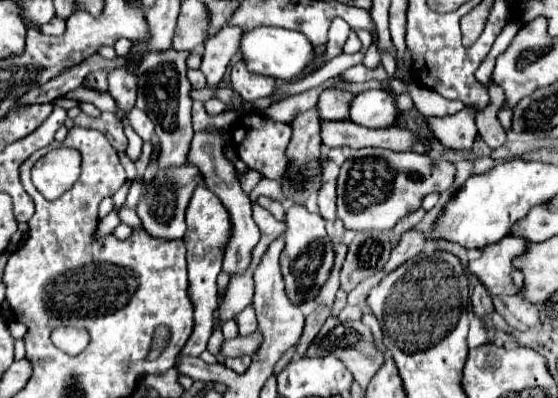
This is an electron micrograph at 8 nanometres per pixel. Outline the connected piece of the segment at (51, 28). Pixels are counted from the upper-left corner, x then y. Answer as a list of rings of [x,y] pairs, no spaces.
[[[55,16],[49,23],[40,26],[42,27],[42,33],[46,35],[60,36],[63,35],[66,30],[66,20],[58,19],[59,17]]]

